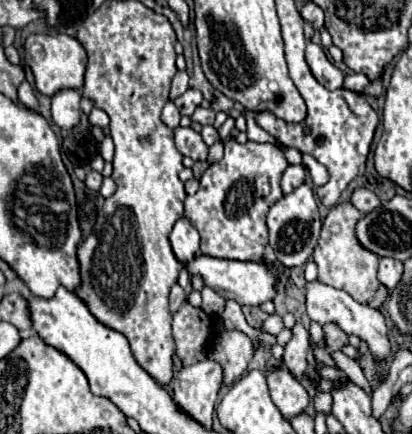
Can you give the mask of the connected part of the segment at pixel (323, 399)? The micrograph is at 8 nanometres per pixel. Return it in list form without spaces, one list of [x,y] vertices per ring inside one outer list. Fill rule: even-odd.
[[[318,391],[316,397],[314,397],[314,409],[316,413],[330,413],[332,411],[332,395],[330,393],[324,393],[324,391]]]

